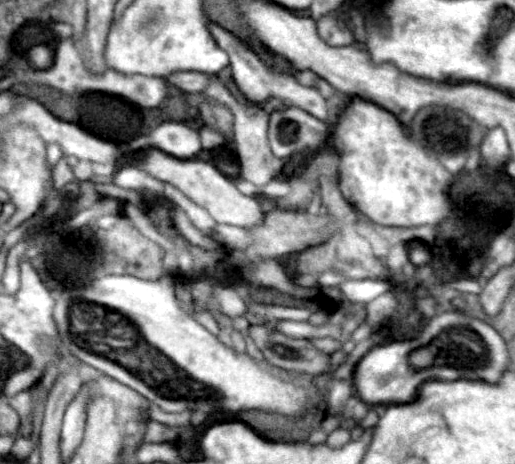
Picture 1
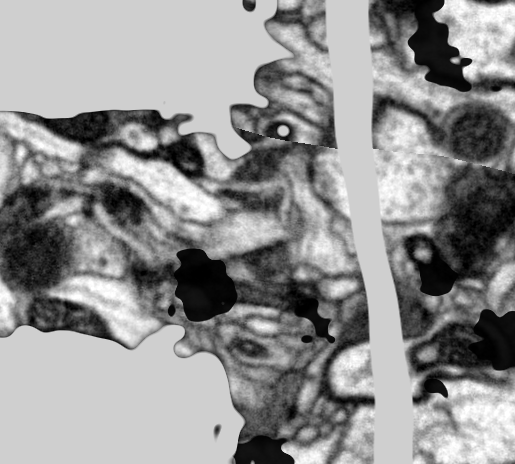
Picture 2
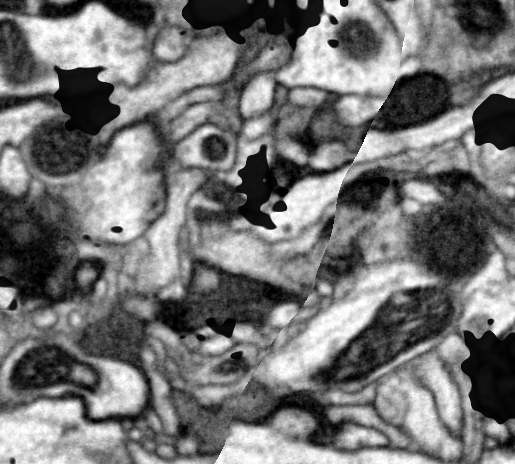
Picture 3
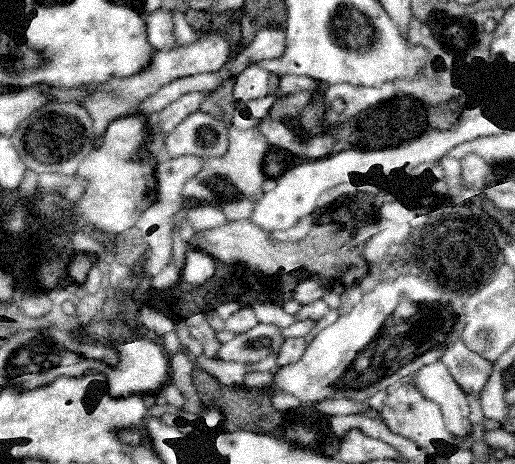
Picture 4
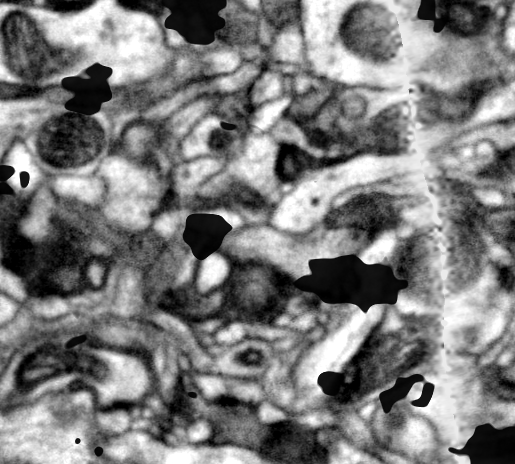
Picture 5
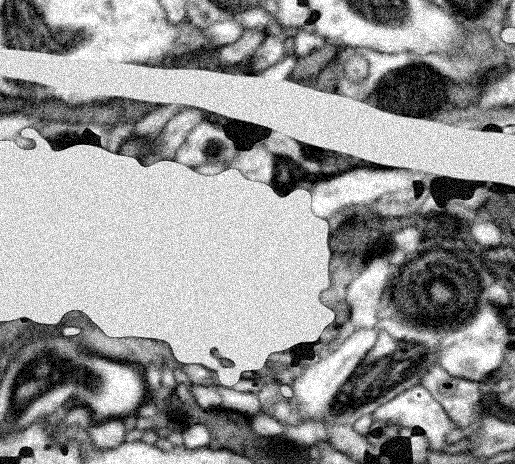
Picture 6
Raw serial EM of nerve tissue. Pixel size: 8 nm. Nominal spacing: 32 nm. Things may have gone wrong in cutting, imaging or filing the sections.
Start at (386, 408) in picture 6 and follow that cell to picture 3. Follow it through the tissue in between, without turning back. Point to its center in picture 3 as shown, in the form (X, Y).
(432, 370)

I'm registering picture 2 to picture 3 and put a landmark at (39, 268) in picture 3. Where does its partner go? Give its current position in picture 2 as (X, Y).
(470, 247)

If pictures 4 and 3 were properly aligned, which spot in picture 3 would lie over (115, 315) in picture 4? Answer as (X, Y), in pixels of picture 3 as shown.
(121, 327)

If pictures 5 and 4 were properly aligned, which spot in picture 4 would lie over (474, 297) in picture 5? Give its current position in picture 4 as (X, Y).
(492, 300)

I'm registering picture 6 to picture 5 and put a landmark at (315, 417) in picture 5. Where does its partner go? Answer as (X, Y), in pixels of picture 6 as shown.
(309, 432)

